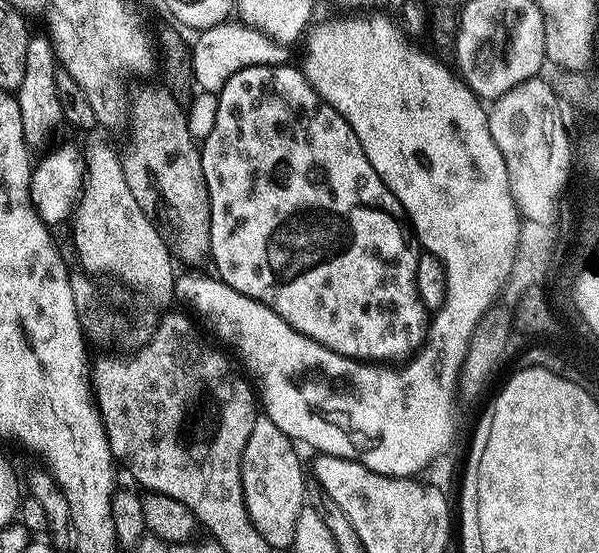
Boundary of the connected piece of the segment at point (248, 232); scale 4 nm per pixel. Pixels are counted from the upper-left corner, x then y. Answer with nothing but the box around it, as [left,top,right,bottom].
[200,64,426,364]

